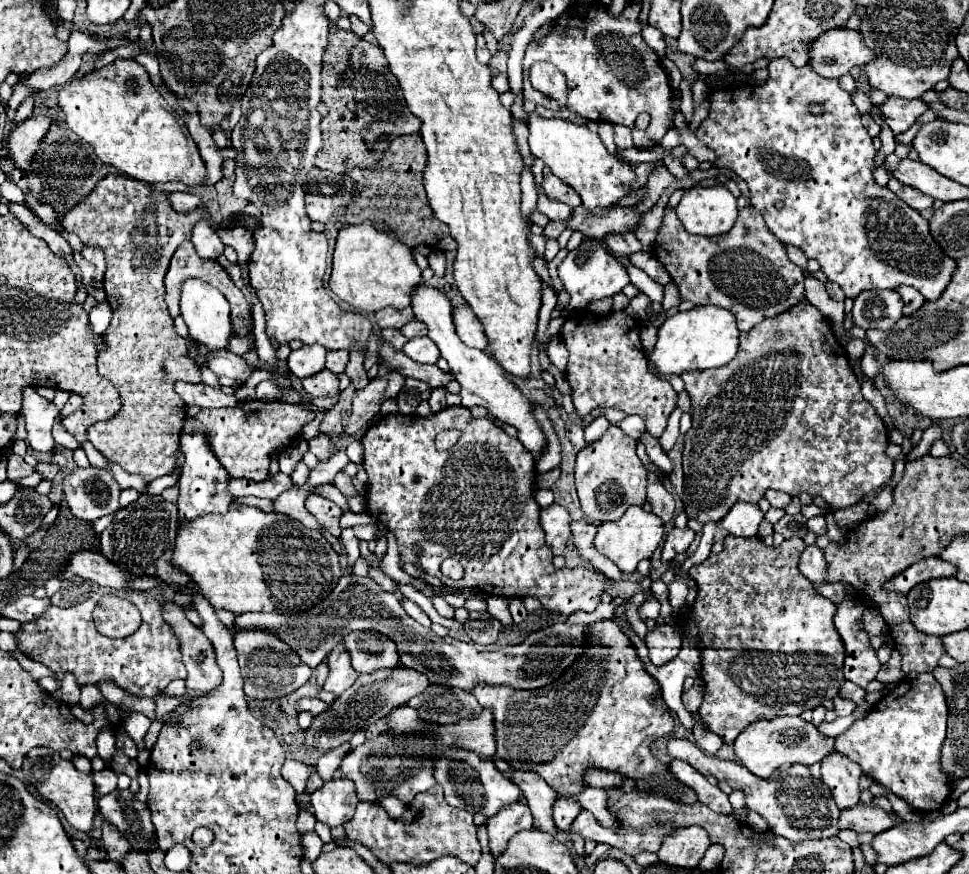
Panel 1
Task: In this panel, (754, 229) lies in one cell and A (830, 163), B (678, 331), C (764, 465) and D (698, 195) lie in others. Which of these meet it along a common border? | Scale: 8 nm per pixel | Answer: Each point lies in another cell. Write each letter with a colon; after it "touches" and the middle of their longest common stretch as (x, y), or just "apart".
A: touches (766, 224)
B: touches (723, 308)
C: touches (773, 316)
D: touches (703, 235)

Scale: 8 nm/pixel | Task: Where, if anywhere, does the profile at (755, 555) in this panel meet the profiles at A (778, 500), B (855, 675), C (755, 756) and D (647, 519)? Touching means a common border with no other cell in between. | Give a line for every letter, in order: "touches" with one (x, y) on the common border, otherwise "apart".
A: apart
B: touches (841, 642)
C: touches (760, 720)
D: apart

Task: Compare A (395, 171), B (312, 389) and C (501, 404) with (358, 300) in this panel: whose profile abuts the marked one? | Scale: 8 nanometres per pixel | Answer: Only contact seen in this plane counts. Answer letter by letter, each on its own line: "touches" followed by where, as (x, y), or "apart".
A: touches (380, 226)
B: apart
C: touches (412, 293)

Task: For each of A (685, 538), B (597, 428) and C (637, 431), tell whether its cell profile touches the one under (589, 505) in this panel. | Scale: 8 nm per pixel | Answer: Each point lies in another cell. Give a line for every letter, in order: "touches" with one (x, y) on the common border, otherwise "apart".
A: apart
B: touches (600, 436)
C: touches (626, 433)

